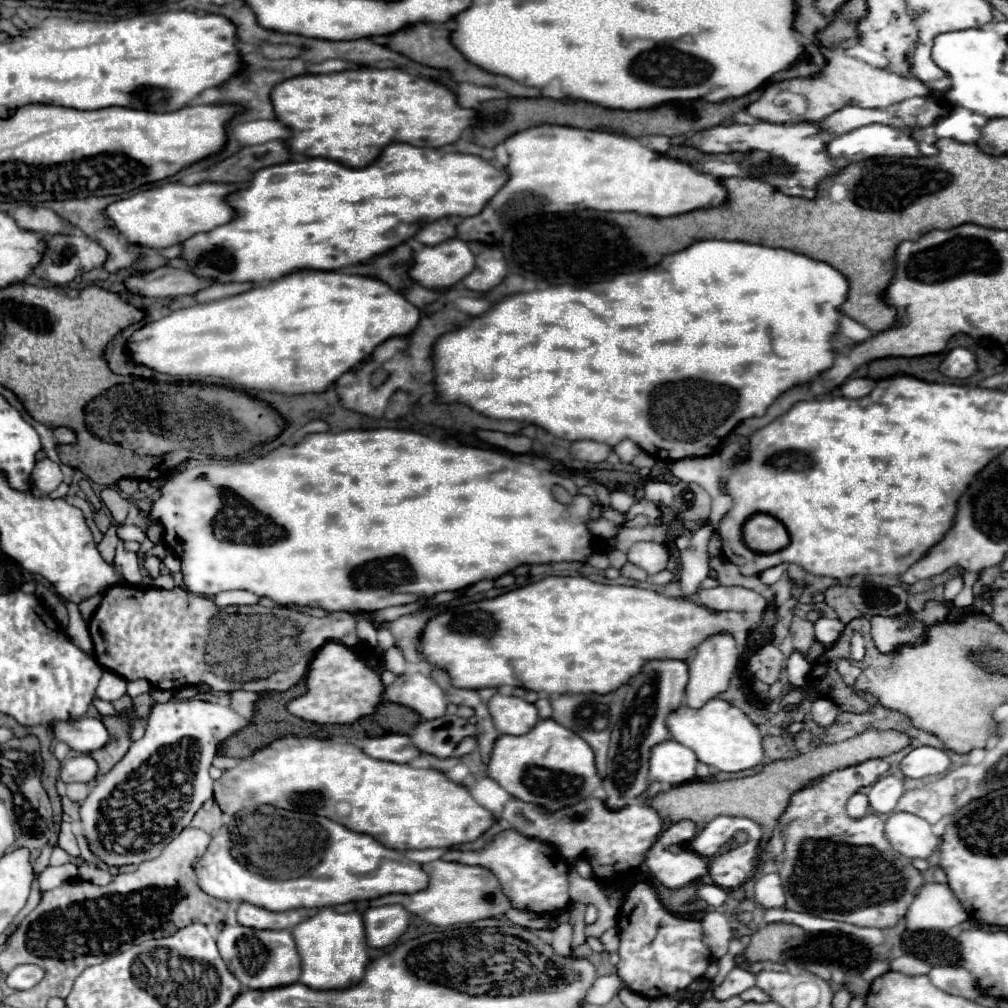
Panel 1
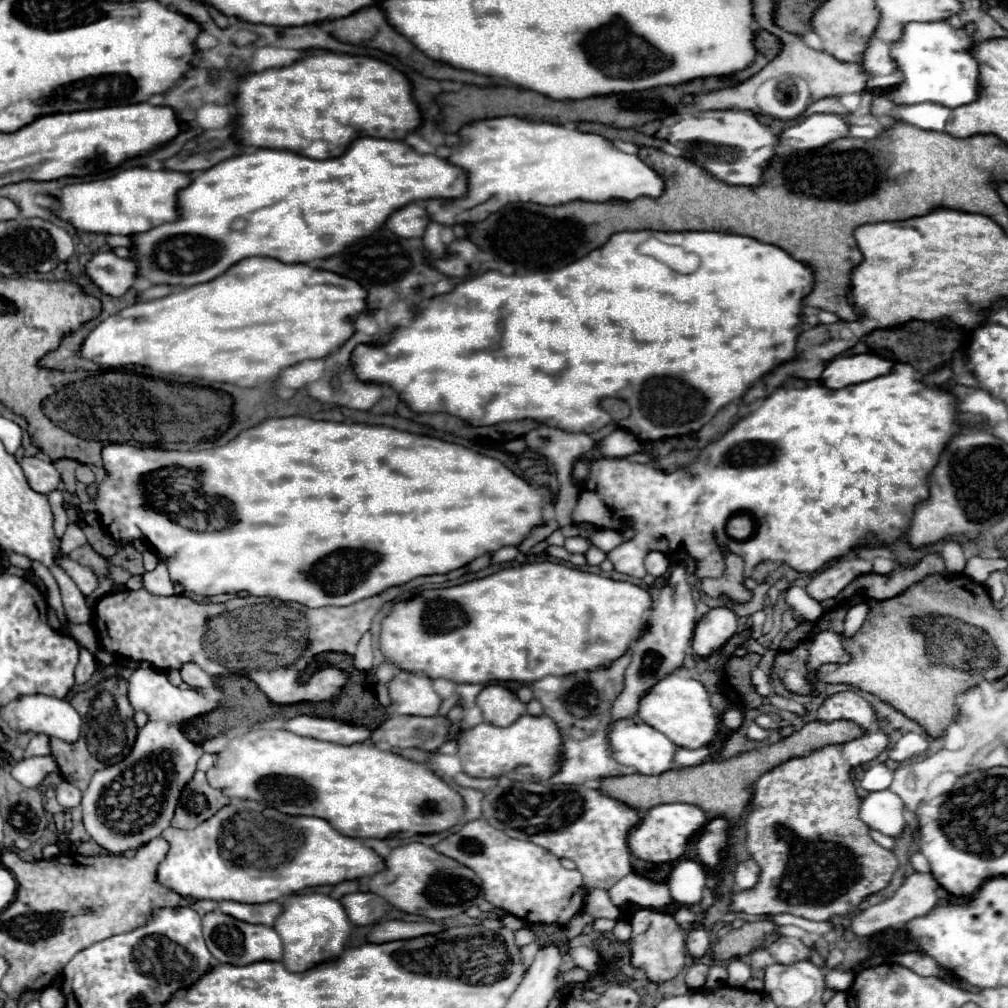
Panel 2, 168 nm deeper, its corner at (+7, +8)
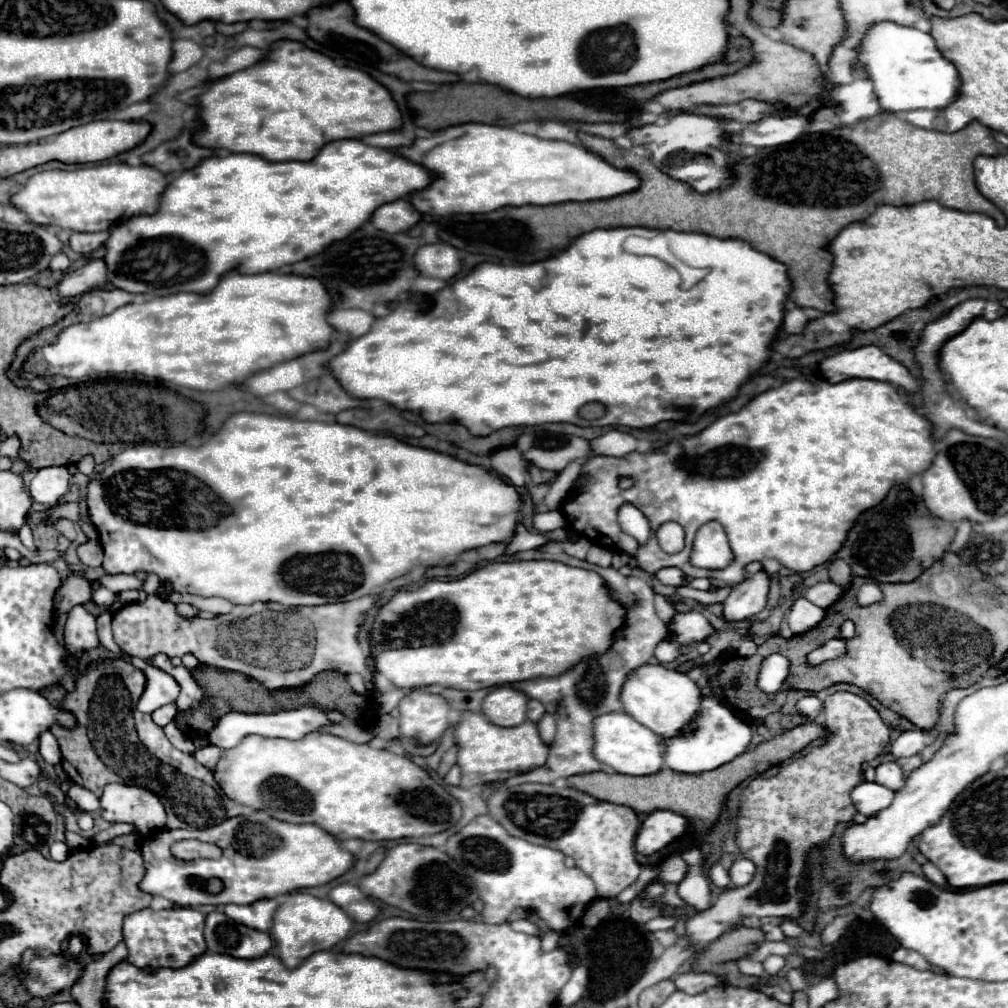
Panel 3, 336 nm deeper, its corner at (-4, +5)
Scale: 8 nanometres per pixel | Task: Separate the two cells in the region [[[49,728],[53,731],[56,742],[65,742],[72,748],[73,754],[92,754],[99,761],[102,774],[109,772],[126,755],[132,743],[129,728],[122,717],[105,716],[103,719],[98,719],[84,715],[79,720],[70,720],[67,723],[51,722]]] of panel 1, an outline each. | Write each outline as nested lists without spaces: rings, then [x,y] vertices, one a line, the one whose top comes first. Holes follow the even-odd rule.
[[[87,715],[67,723],[51,722],[49,728],[53,731],[56,742],[65,742],[72,748],[72,753],[77,755],[96,753],[111,738],[103,719]]]
[[[105,716],[103,721],[111,738],[104,748],[92,754],[99,761],[102,774],[109,772],[126,755],[132,743],[129,728],[122,717]]]

